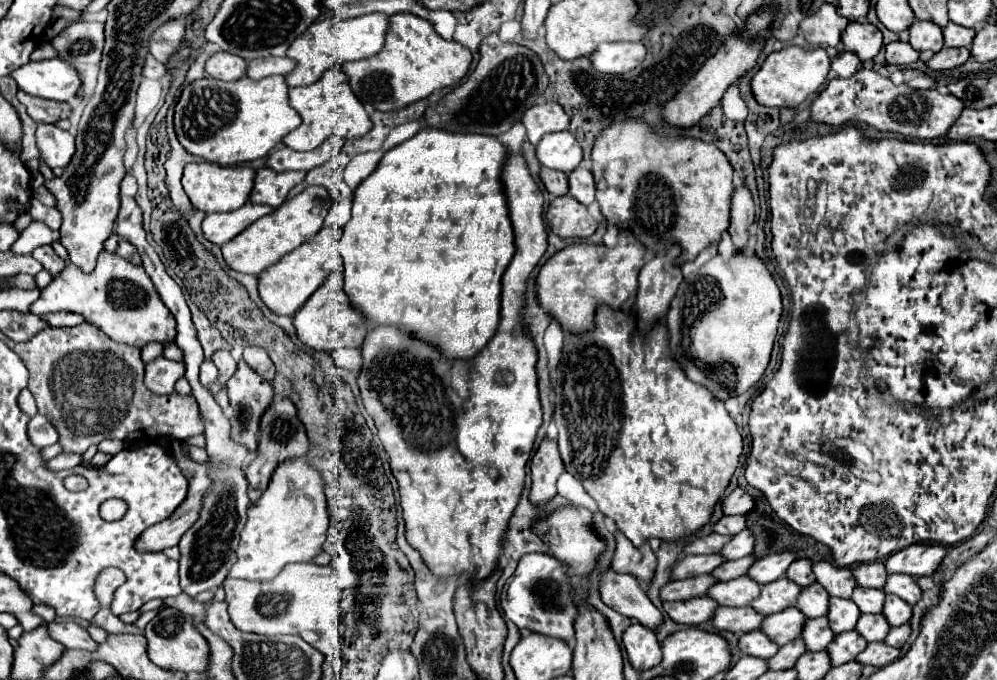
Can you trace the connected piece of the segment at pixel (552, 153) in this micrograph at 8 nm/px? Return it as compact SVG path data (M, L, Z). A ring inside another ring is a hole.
M568 131L552 133L538 143L536 157L548 169L572 173L582 161L582 147L576 141L576 137Z

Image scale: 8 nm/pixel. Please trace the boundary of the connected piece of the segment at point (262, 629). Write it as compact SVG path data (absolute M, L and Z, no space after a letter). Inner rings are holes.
M290 563L278 577L264 583L248 583L228 577L224 581L224 589L232 623L240 631L260 635L298 635L300 631L326 635L338 633L338 603L342 589L330 565L320 567L316 563Z

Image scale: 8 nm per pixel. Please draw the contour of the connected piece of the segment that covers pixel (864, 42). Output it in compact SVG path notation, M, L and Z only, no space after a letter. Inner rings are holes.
M850 23L842 35L846 51L854 51L860 61L874 59L882 47L882 31L870 23Z

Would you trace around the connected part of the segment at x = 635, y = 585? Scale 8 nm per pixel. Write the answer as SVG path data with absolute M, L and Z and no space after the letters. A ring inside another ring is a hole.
M608 567L600 575L600 595L608 607L626 617L636 617L652 631L662 625L660 611L652 605L646 589L642 589L640 581L634 575L620 575Z

